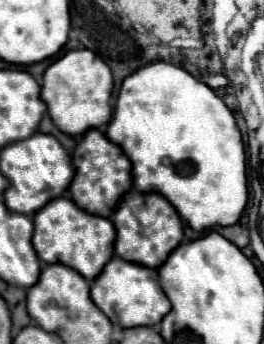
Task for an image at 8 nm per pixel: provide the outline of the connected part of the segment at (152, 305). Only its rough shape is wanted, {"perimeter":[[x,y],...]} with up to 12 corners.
{"perimeter":[[114,256],[92,280],[94,304],[120,328],[170,312],[156,272]]}

